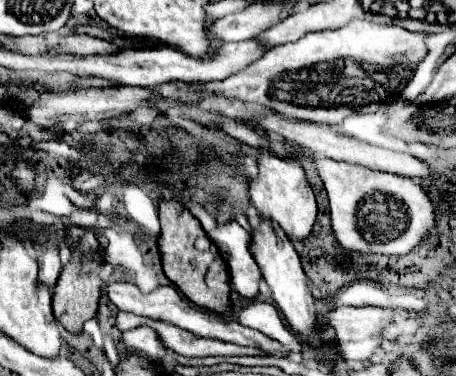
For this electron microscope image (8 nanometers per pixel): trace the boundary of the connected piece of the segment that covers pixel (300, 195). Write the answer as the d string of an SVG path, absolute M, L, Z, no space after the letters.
M260 151L258 159L258 177L250 179L250 201L252 205L266 217L276 221L286 235L290 237L290 241L300 243L302 239L306 239L312 231L312 225L316 221L318 209L316 209L316 199L314 193L306 181L304 175L304 167L298 159L282 159L278 155L272 155L270 151Z

